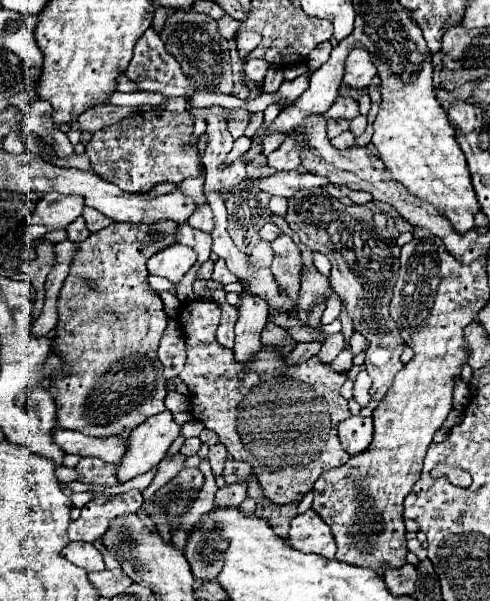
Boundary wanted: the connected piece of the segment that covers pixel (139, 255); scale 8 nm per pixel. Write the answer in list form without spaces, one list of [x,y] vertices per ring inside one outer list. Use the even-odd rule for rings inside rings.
[[[114,222],[110,224],[108,228],[100,230],[100,232],[94,232],[90,234],[82,244],[78,244],[78,250],[72,258],[72,264],[70,264],[70,274],[60,290],[60,296],[58,296],[58,324],[54,328],[54,352],[60,356],[62,364],[66,364],[68,368],[64,368],[66,376],[62,378],[56,378],[54,386],[56,386],[56,416],[58,416],[58,428],[62,430],[78,430],[82,434],[88,434],[88,436],[94,436],[94,438],[102,438],[102,436],[116,436],[116,434],[124,434],[124,432],[130,432],[134,430],[138,424],[142,424],[148,416],[154,416],[154,414],[160,414],[164,412],[164,398],[166,398],[166,382],[164,382],[164,368],[162,368],[162,362],[158,360],[156,356],[156,350],[158,350],[158,344],[160,344],[160,338],[164,334],[164,328],[166,328],[166,314],[164,314],[164,306],[162,306],[162,300],[160,296],[150,290],[150,284],[148,284],[148,270],[146,270],[146,262],[152,254],[156,254],[158,250],[162,250],[164,246],[172,246],[176,240],[176,228],[178,224],[176,222],[156,222],[156,224],[140,224],[140,226],[128,226],[128,224],[120,224],[120,222]],[[88,280],[90,282],[96,282],[98,290],[90,288],[88,286]]]

